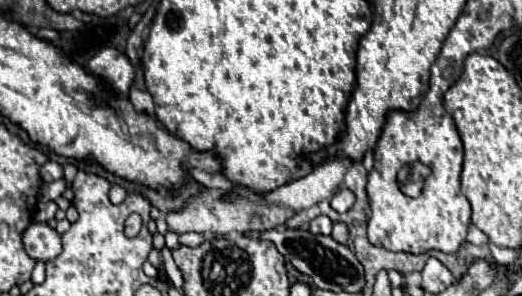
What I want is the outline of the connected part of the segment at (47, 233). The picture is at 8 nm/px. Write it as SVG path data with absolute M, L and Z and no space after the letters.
M32 223L22 235L22 243L26 253L36 261L46 263L60 255L60 235L46 223Z

